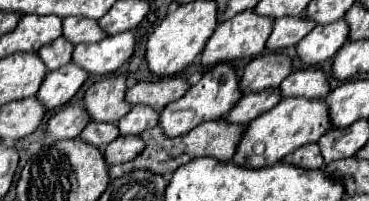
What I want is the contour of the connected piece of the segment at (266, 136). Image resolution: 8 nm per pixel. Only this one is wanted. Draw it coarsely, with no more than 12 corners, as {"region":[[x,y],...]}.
{"region":[[323,98],[249,122],[233,162],[265,168],[331,128]]}

